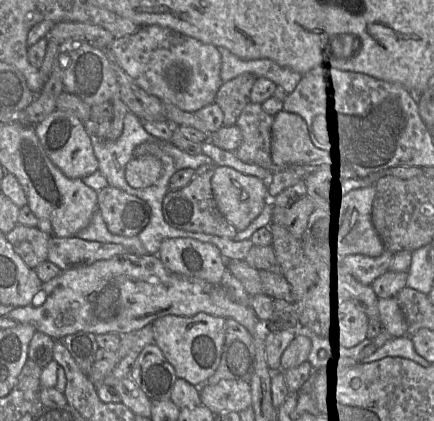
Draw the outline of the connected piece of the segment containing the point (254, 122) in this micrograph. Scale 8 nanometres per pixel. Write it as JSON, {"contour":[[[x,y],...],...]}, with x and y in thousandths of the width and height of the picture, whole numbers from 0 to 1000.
{"contour":[[[571,242],[544,285],[544,297],[553,304],[558,333],[544,352],[539,366],[560,385],[588,390],[611,401],[634,406],[624,375],[624,309],[631,276],[613,268],[601,247]]]}

